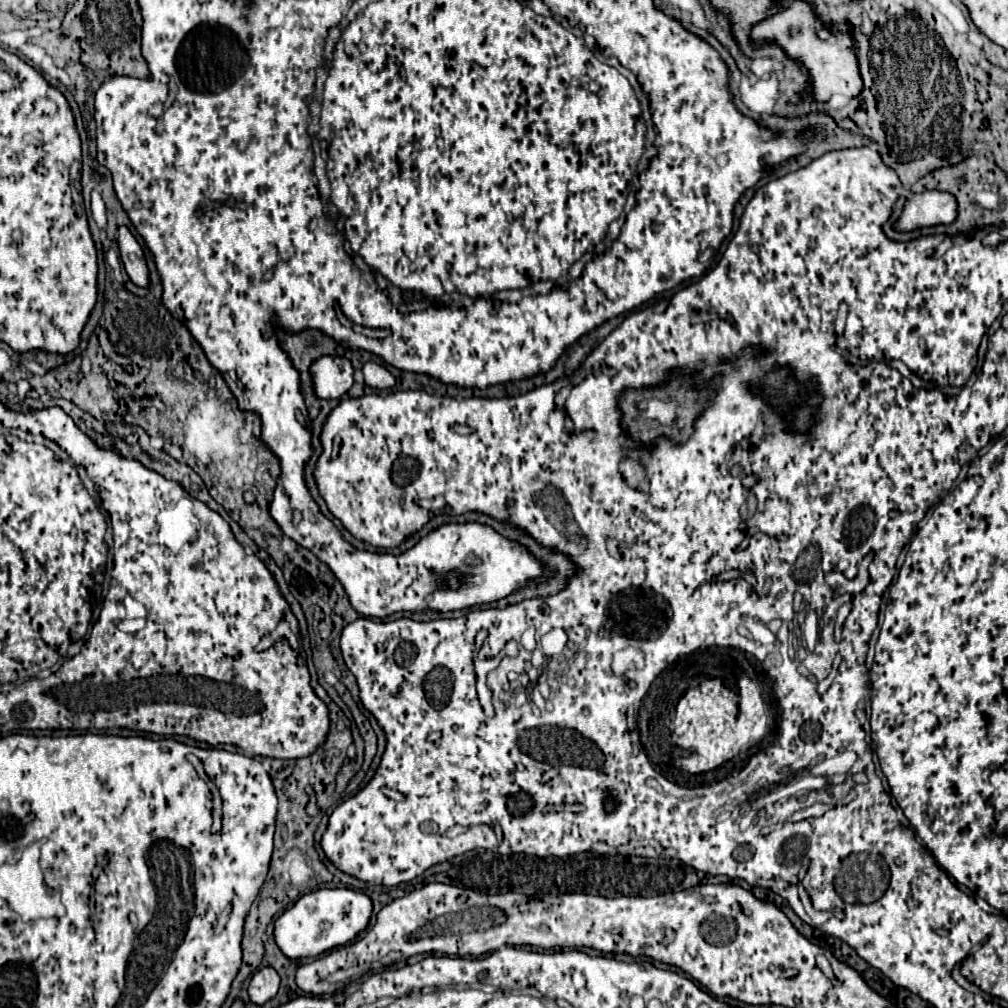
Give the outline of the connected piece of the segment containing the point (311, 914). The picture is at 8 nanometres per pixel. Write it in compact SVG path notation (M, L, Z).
M324 888L304 894L290 910L286 910L274 926L274 938L280 950L292 958L314 958L336 946L352 942L362 930L368 928L372 916L372 900L350 888Z

